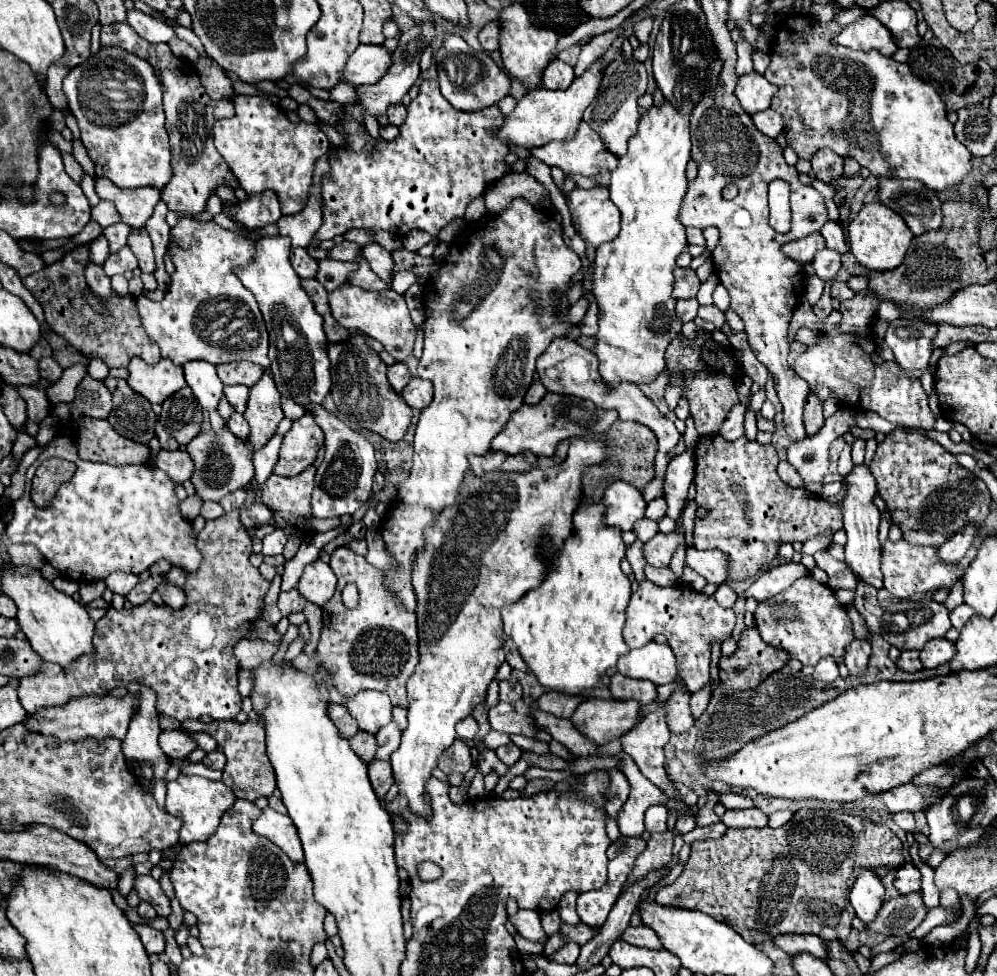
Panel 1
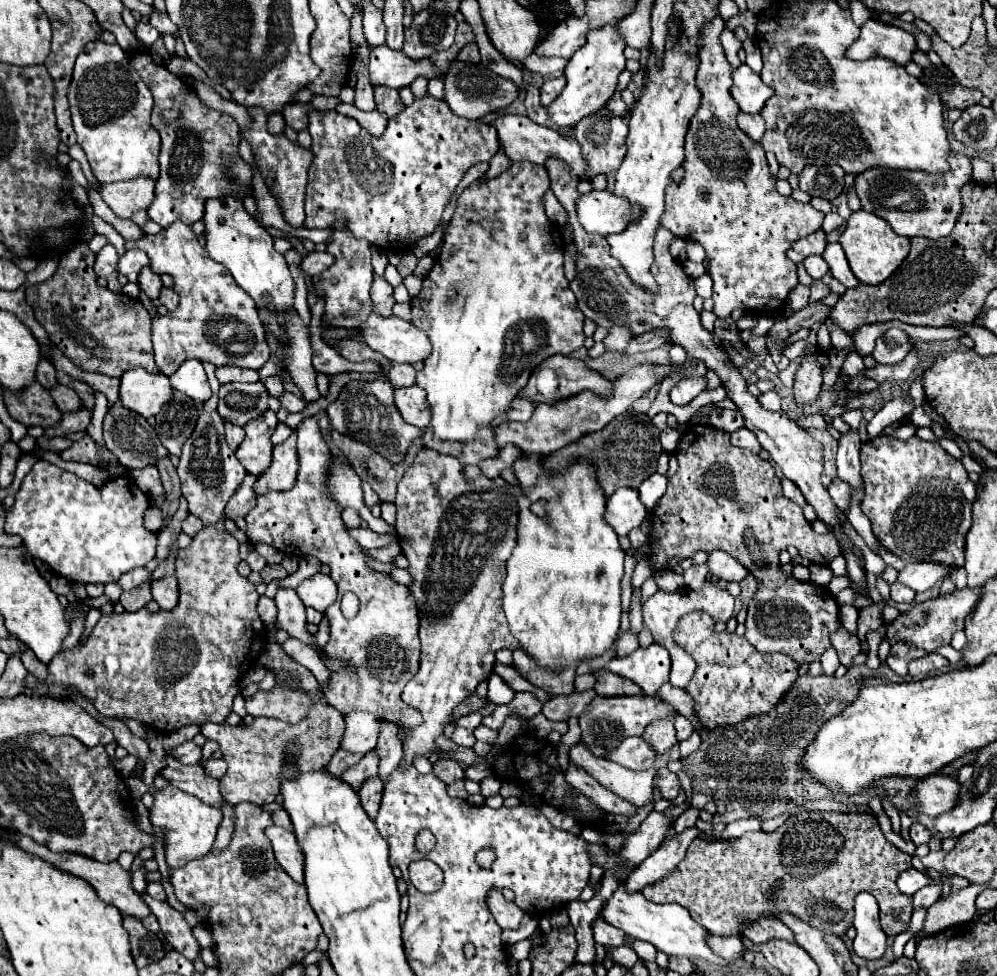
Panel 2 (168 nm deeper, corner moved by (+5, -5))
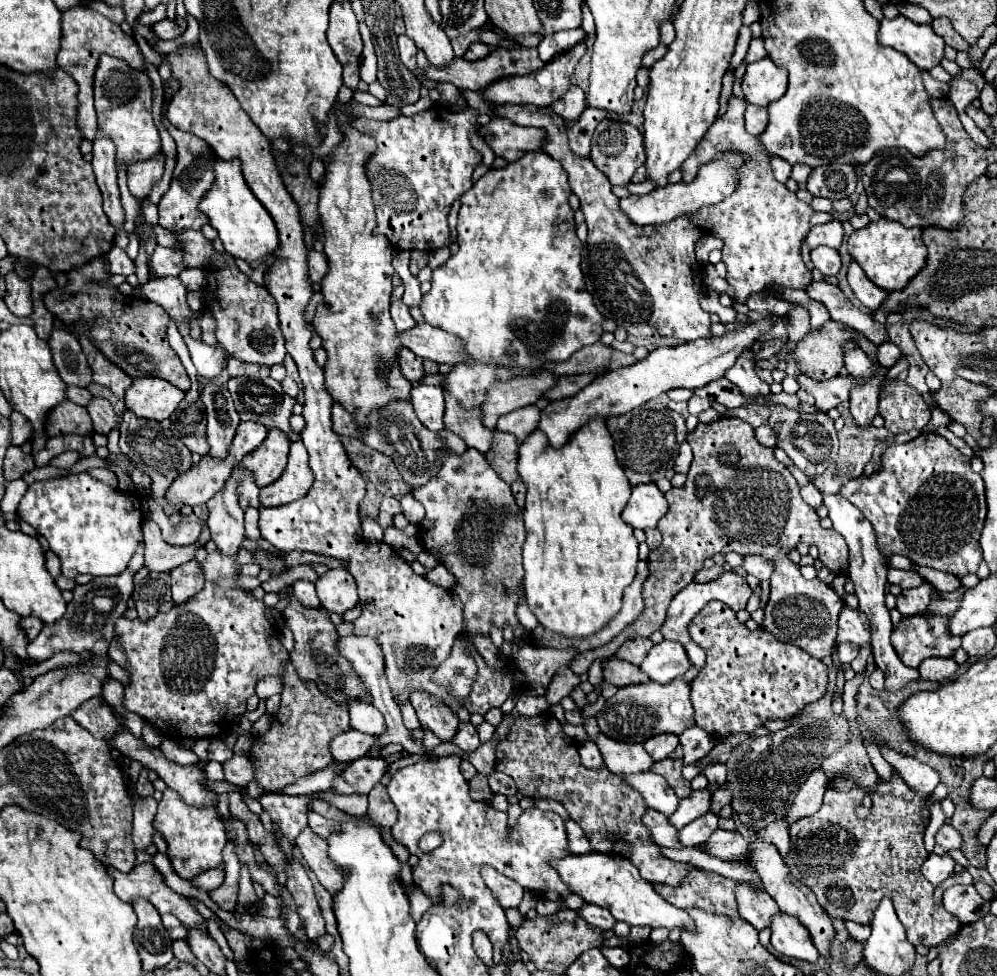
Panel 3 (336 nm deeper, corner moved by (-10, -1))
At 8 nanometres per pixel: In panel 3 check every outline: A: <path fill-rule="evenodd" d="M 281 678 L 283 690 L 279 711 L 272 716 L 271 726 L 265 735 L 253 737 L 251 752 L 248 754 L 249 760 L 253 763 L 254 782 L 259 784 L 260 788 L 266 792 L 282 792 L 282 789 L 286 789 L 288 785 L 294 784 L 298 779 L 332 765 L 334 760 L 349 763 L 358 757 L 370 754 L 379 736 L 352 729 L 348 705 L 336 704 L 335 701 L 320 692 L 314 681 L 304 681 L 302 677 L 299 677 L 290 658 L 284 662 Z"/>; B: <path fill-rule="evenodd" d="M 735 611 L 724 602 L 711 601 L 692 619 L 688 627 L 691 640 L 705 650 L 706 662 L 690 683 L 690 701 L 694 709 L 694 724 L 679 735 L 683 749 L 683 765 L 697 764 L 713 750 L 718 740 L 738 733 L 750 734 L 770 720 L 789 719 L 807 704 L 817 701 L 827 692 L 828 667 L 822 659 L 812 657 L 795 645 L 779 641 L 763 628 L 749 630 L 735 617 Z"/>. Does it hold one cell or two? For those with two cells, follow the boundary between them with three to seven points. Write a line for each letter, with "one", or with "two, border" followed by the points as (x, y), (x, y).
A: two, border (351, 728), (340, 732), (330, 743), (331, 756), (334, 759)
B: two, border (694, 724), (710, 733), (717, 740)

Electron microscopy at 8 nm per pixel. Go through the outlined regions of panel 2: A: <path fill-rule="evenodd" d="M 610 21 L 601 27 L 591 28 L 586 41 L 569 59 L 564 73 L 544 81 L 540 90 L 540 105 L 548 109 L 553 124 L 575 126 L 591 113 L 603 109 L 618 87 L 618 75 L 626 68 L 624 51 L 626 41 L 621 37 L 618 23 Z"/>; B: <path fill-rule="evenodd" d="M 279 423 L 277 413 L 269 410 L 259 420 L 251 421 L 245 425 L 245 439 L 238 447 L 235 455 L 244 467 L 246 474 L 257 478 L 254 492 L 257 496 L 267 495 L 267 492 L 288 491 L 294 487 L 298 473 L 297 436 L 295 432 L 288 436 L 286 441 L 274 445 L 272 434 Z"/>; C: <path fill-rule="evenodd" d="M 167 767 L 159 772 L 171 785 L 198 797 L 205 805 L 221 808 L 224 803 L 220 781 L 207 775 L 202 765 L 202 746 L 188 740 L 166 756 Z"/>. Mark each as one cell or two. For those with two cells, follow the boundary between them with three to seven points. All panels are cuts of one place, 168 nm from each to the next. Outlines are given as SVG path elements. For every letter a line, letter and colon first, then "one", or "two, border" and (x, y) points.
A: two, border (563, 74), (566, 79), (564, 87), (546, 107)
B: two, border (274, 445), (271, 462), (256, 477)
C: two, border (171, 756), (185, 764), (201, 763)

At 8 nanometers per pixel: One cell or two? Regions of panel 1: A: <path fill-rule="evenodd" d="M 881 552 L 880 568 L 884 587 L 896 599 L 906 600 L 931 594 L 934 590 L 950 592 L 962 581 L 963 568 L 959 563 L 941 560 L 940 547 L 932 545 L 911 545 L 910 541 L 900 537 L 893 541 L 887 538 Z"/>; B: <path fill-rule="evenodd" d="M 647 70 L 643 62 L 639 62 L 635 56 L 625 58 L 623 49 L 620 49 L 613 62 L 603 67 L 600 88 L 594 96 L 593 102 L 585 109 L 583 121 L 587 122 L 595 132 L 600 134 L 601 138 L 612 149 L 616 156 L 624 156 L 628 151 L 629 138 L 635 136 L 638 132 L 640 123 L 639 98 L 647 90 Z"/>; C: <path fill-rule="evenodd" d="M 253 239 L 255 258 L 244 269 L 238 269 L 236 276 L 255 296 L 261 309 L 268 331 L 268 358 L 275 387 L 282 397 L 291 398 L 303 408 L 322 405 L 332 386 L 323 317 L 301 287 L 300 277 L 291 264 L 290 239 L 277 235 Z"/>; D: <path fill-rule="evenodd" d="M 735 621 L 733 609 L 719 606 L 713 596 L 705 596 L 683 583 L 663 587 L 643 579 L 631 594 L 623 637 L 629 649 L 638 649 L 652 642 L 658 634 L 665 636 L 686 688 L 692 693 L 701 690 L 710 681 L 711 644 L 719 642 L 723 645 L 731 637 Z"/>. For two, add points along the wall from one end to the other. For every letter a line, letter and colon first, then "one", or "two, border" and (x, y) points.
A: one
B: one
C: one
D: one

